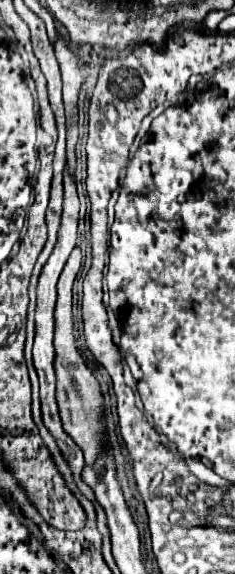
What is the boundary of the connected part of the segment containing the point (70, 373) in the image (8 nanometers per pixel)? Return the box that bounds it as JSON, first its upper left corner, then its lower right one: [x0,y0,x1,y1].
[55,246,109,466]

